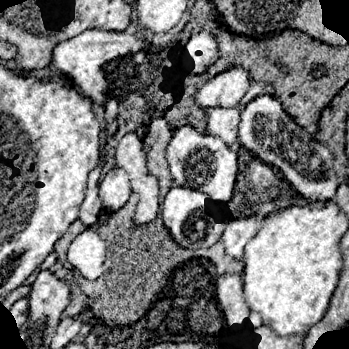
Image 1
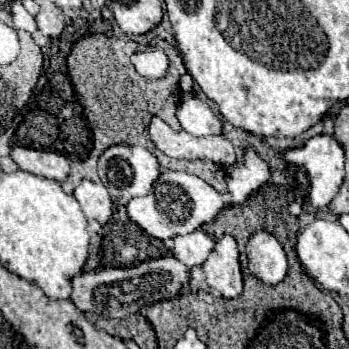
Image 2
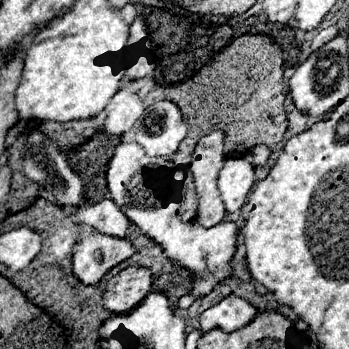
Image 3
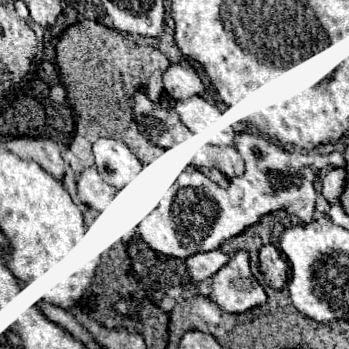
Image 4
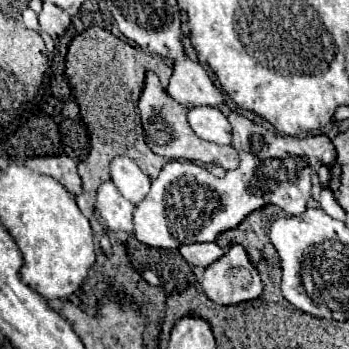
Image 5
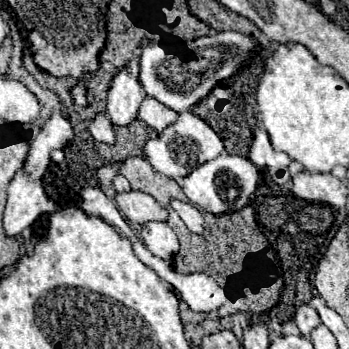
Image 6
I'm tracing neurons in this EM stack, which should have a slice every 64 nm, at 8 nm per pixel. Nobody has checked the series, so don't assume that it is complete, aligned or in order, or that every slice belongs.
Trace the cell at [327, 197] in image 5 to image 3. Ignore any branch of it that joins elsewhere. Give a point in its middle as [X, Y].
[191, 339]

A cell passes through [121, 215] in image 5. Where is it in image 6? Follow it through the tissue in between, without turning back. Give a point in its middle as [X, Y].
[260, 153]

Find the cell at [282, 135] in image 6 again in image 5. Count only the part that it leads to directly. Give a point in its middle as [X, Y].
[42, 216]

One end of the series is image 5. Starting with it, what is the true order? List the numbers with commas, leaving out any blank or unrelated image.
5, 4, 3, 2, 1, 6

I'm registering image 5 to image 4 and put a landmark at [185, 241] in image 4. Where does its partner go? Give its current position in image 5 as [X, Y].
[175, 229]

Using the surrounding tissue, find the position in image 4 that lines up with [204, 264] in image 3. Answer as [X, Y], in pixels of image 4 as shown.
[277, 186]

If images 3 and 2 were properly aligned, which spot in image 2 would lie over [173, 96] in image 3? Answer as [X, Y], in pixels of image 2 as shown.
[100, 150]

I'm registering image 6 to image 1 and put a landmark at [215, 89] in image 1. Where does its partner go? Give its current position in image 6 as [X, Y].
[119, 98]

